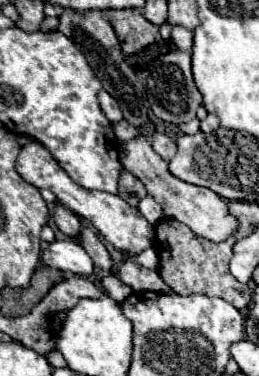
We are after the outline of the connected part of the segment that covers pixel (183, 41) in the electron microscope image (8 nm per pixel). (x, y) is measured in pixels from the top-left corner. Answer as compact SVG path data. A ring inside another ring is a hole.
M175 26L173 28L173 36L171 40L177 44L179 50L191 50L191 44L193 44L193 32L183 28L183 26Z

